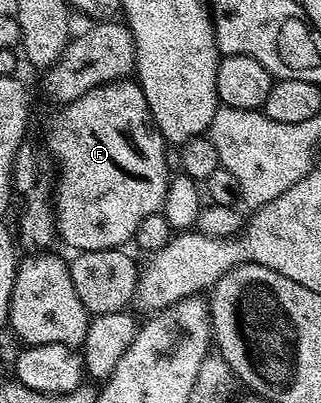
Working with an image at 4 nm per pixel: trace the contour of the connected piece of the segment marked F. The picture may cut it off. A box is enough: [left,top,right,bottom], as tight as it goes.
[49,78,171,252]

